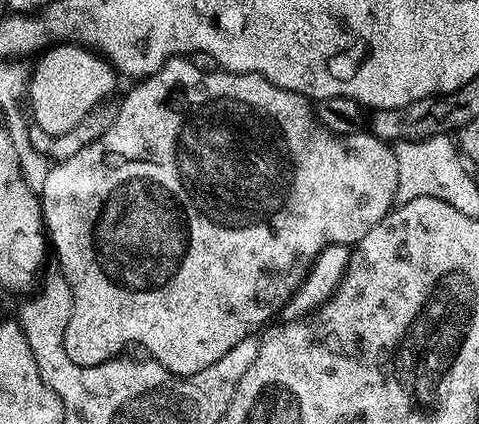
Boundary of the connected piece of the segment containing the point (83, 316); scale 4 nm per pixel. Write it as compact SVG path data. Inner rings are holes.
M177 56L171 58L169 62L164 63L160 69L149 74L147 78L137 81L136 86L124 98L124 103L119 103L116 119L114 124L103 134L98 140L94 140L94 144L90 144L86 148L82 148L82 152L77 152L69 158L61 158L51 167L49 174L46 176L46 182L40 186L38 193L40 195L40 207L44 209L44 225L46 233L50 239L51 249L54 251L54 258L60 261L58 270L63 274L65 280L68 281L70 292L73 294L73 311L70 312L69 322L65 326L65 350L74 364L82 366L94 366L109 362L111 358L117 357L128 345L133 342L136 346L141 346L145 350L147 357L158 365L164 366L172 374L181 374L182 377L188 378L191 374L202 372L202 368L210 368L210 364L214 364L218 360L222 360L222 356L226 356L226 352L230 352L230 348L234 348L234 344L238 344L242 340L253 337L257 332L263 331L265 327L273 321L275 314L279 315L283 311L284 306L292 299L294 293L304 282L305 276L310 272L310 268L314 264L314 260L325 246L347 246L360 242L362 236L366 236L366 232L370 232L370 228L374 228L374 224L378 224L393 209L396 202L396 193L398 192L398 160L396 159L396 151L387 142L383 142L381 138L375 138L370 132L361 132L358 134L331 134L321 122L316 119L314 106L309 99L302 94L295 94L286 88L278 88L270 80L266 80L260 74L234 74L225 72L223 69L211 74L210 72L198 72L198 68L194 68L194 64L188 62L187 57Z

